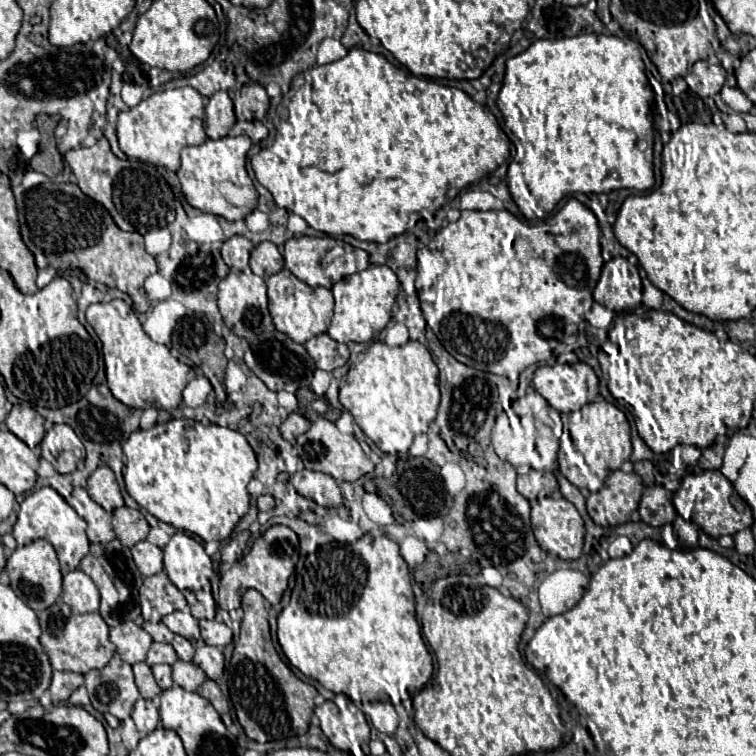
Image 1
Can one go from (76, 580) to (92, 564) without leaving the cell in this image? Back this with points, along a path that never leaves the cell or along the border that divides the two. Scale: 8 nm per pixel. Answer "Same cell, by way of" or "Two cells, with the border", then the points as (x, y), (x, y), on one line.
Two cells, with the border (79, 568), (88, 577), (91, 577), (96, 587), (98, 587), (101, 595), (99, 612)

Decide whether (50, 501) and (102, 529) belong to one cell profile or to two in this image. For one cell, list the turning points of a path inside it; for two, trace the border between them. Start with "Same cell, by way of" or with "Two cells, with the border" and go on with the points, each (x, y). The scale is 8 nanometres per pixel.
Two cells, with the border (70, 505), (86, 521), (86, 533), (91, 544)

